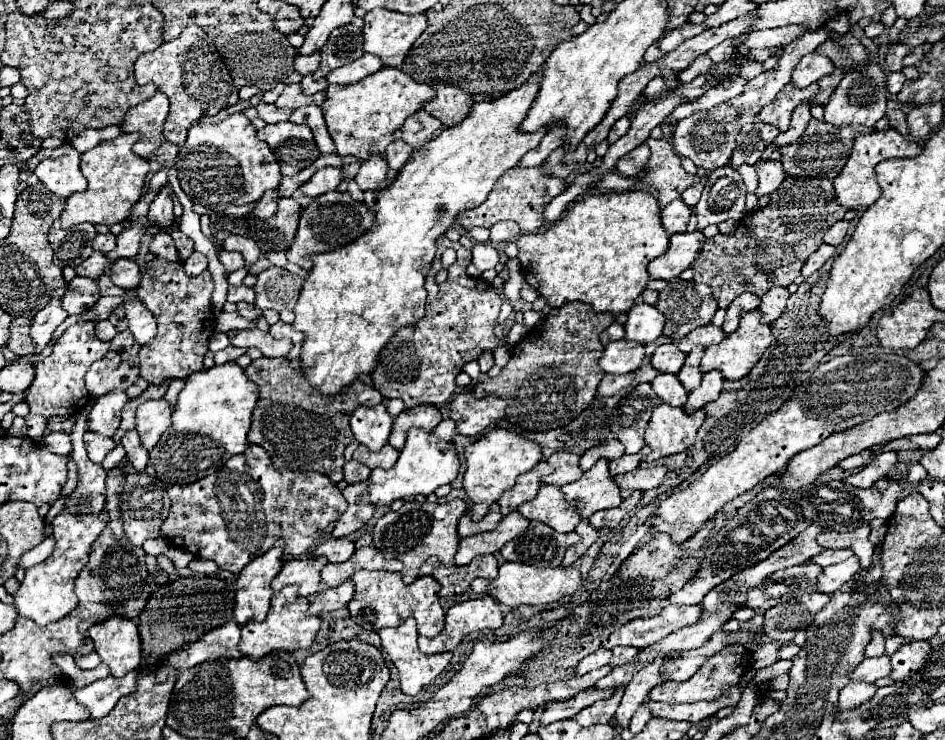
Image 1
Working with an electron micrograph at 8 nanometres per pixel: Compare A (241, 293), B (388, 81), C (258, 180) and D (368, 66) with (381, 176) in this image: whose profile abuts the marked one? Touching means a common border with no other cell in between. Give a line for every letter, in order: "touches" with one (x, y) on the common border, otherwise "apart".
A: apart
B: touches (372, 151)
C: apart
D: apart

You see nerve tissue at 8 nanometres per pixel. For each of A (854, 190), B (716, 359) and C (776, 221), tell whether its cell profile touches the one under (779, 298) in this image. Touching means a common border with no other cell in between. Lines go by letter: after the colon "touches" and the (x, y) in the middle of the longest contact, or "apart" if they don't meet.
A: apart
B: touches (761, 318)
C: touches (772, 287)

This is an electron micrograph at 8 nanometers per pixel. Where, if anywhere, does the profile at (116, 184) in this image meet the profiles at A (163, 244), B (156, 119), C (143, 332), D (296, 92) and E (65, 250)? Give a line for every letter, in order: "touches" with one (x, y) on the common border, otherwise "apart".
A: apart
B: touches (134, 143)
C: apart
D: apart
E: touches (74, 225)

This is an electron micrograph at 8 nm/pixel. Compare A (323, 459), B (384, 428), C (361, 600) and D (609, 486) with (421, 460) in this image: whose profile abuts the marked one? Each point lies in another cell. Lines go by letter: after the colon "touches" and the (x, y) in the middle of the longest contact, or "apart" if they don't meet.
A: apart
B: apart
C: apart
D: apart

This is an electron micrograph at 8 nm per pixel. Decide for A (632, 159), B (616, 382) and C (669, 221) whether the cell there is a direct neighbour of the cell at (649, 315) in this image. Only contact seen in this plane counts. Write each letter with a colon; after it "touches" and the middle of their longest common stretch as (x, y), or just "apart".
A: apart
B: apart
C: apart

